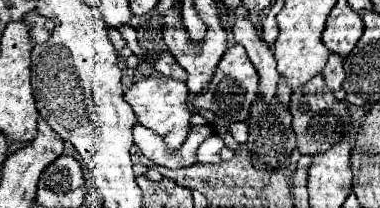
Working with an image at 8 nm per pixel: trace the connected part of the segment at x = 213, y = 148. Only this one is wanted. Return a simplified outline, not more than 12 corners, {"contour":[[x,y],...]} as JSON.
{"contour":[[212,135],[198,149],[198,161],[220,163],[224,141]]}

